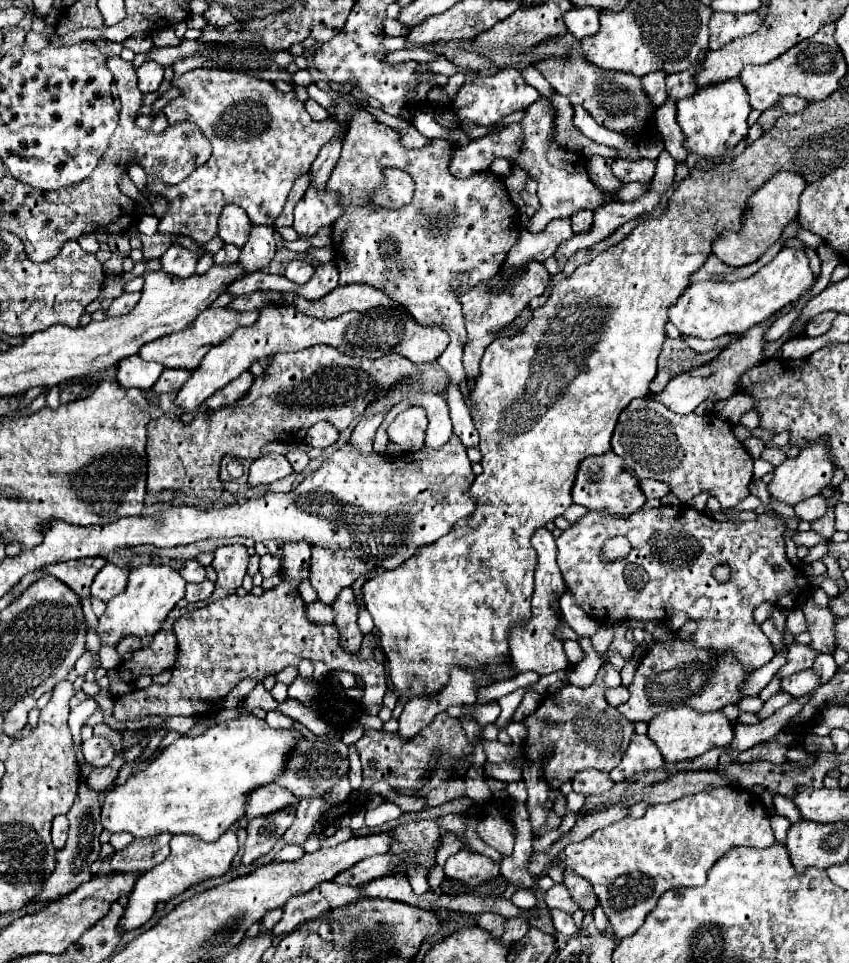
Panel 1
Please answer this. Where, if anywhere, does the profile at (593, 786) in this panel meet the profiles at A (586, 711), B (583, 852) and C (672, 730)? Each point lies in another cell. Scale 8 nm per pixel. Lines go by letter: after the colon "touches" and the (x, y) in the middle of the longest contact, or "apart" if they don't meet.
A: touches (589, 767)
B: apart
C: apart

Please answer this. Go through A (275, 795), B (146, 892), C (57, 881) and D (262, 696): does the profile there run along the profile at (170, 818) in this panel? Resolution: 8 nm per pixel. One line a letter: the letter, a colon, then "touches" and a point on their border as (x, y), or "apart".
A: touches (251, 791)
B: touches (204, 839)
C: touches (100, 812)
D: touches (246, 706)

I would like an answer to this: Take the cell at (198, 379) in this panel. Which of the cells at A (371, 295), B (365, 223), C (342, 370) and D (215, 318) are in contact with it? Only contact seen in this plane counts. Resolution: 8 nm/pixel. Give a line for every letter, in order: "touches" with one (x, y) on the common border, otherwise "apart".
A: touches (342, 313)
B: touches (429, 325)
C: touches (341, 351)
D: touches (227, 338)

